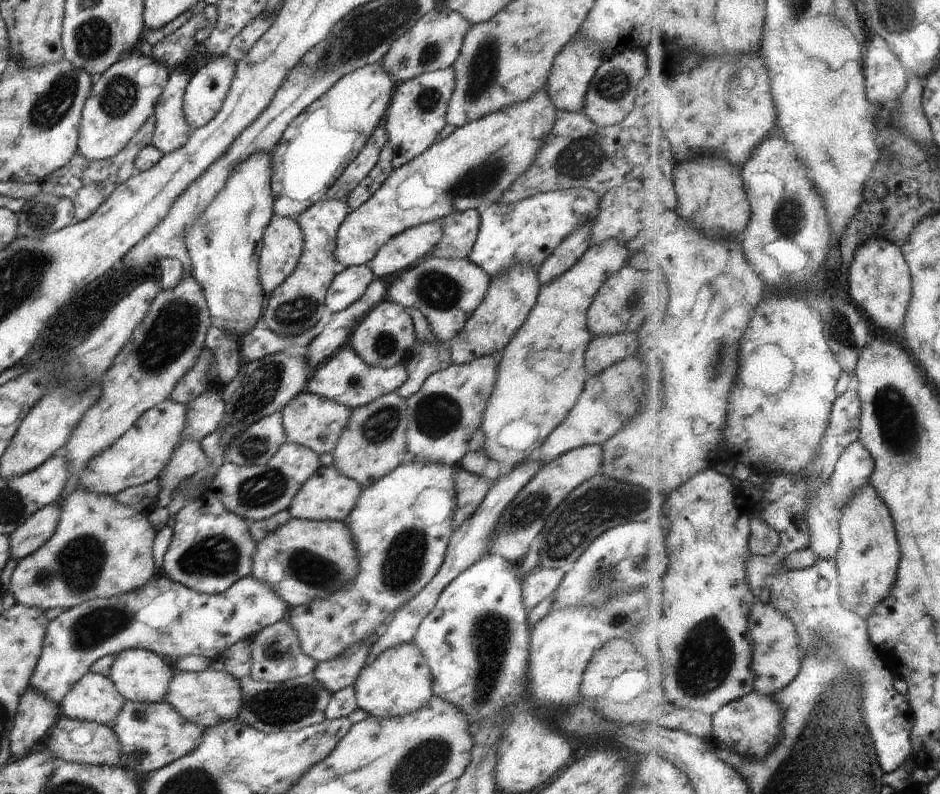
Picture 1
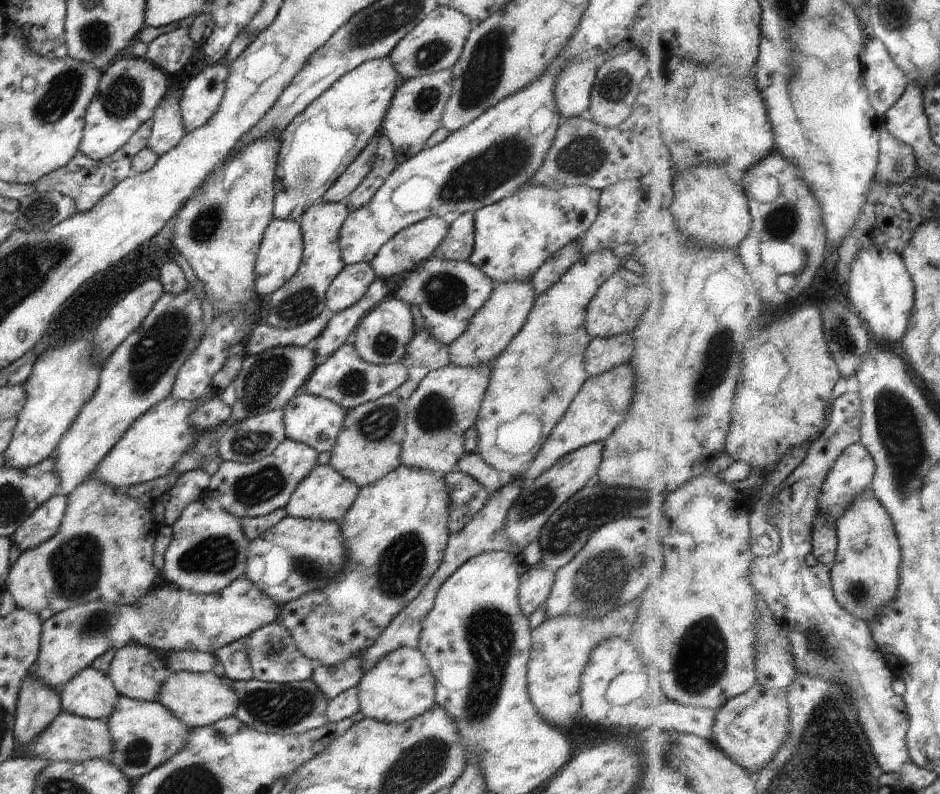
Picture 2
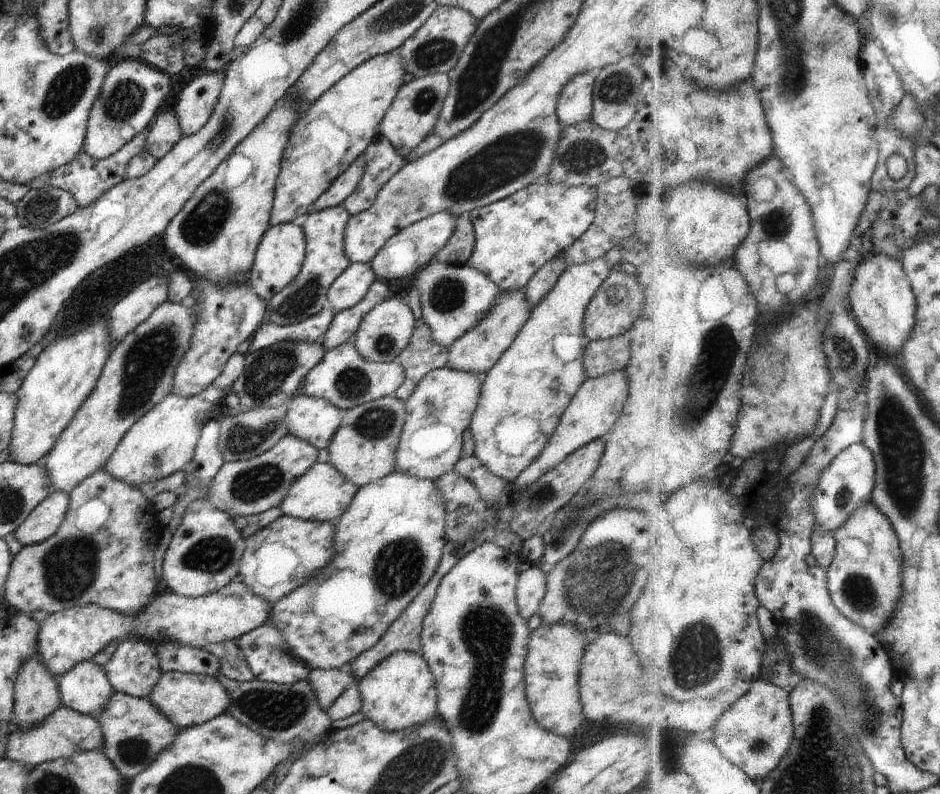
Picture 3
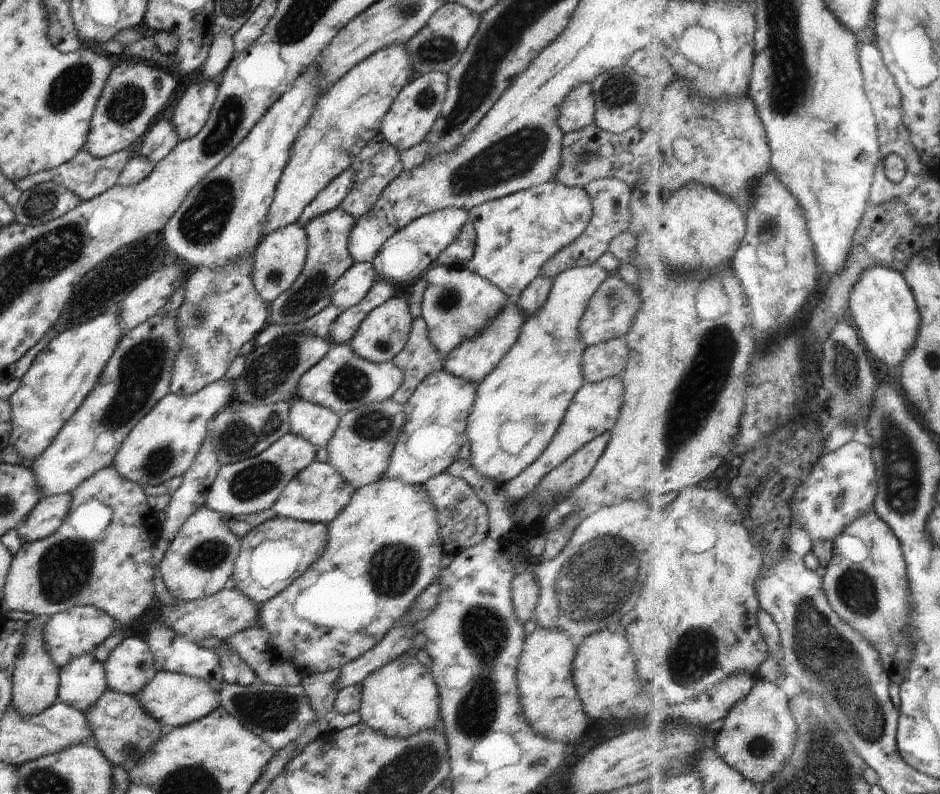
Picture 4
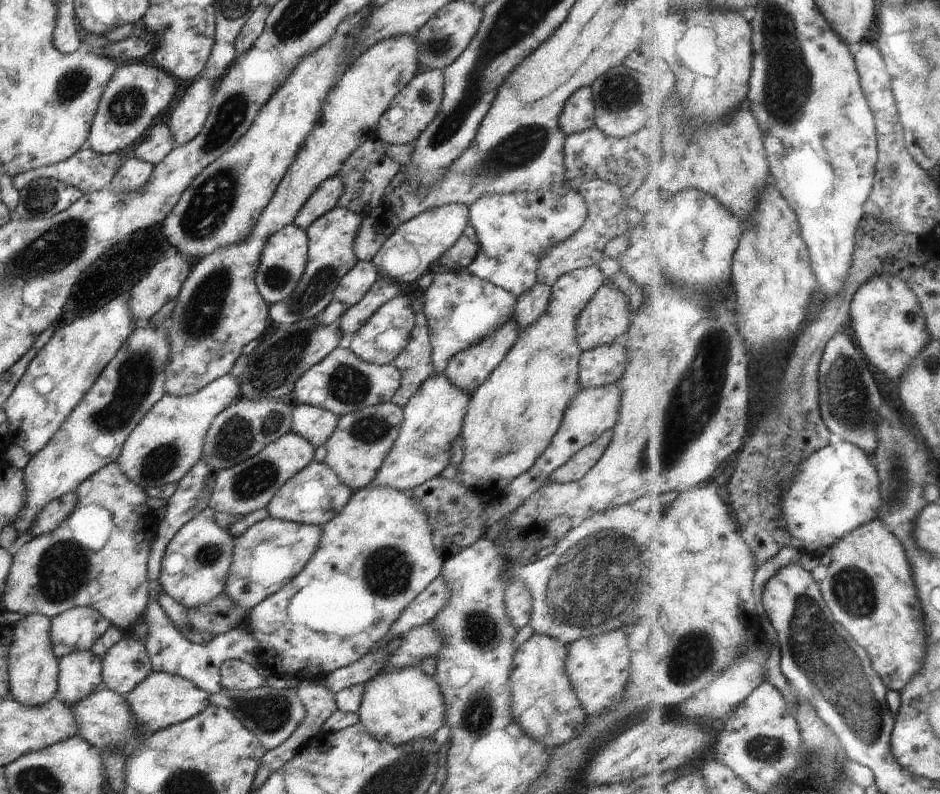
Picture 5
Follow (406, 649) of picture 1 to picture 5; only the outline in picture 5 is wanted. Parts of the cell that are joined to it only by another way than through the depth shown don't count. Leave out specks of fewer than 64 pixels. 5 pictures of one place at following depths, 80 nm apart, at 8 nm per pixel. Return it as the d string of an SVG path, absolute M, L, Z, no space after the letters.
M404 667L378 673L365 682L359 722L380 742L403 745L420 739L432 739L445 724L445 704L438 683L421 667Z

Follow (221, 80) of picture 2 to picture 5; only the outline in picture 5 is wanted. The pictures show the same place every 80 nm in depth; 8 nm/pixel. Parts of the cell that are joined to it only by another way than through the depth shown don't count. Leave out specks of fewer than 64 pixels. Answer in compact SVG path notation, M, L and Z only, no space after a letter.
M196 78L170 114L168 126L176 146L185 145L200 134L211 109L217 81Z

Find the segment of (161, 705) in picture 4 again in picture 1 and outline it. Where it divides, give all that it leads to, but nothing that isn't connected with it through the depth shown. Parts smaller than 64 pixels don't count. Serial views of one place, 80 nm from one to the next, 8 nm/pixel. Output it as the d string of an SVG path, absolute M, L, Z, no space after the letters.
M216 665L204 671L184 671L180 674L174 674L163 702L167 702L190 722L207 729L220 722L238 718L242 708L241 698L240 680Z

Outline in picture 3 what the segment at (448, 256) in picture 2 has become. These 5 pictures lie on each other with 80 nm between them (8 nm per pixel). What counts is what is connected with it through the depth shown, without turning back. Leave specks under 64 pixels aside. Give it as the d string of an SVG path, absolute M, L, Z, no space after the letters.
M468 214L459 215L452 236L435 254L434 260L453 265L466 264L472 256L475 240L474 227Z

